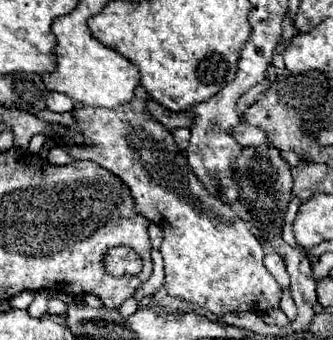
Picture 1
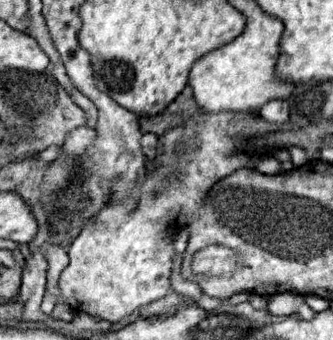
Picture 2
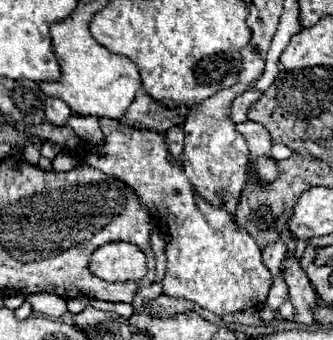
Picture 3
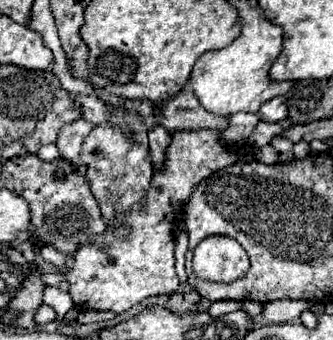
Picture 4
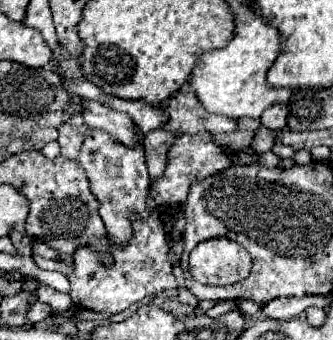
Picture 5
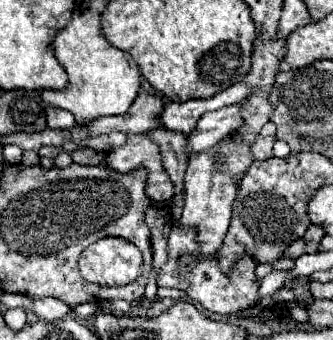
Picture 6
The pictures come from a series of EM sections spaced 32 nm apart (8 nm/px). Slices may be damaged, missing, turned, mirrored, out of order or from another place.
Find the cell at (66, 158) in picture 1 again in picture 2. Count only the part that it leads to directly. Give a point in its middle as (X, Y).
(269, 165)

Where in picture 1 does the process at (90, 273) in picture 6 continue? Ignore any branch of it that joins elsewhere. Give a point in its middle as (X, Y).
(120, 261)

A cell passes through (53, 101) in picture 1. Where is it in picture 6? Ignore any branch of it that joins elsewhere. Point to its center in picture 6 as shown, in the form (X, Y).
(56, 119)

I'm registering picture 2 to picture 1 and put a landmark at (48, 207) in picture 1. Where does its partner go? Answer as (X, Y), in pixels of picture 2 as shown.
(277, 213)

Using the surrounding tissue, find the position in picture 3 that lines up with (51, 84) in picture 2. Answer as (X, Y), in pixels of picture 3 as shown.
(281, 83)

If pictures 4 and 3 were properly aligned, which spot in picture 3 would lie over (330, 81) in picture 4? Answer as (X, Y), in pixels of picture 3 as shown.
(2, 84)

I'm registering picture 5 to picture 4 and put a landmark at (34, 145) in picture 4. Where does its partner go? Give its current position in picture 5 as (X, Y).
(38, 143)

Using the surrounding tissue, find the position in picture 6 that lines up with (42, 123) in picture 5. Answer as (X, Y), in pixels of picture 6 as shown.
(290, 123)

